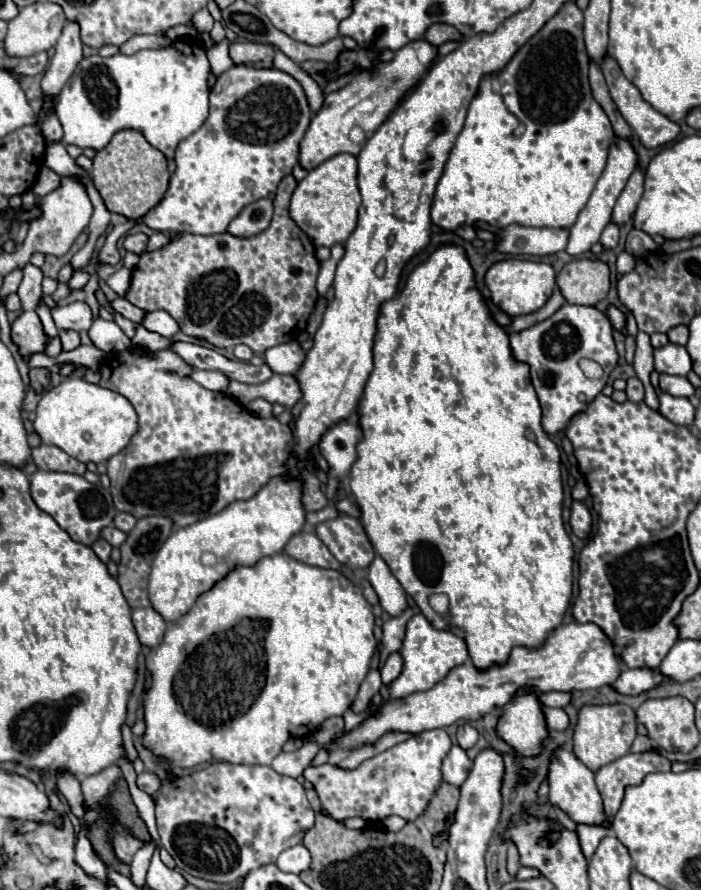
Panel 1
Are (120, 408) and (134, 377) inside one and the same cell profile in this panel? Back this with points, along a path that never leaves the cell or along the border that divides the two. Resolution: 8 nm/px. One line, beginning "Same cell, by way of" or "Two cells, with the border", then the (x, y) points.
Two cells, with the border (100, 386), (114, 390), (114, 392), (118, 392), (118, 394), (122, 394), (122, 396), (130, 400), (138, 415), (138, 430)

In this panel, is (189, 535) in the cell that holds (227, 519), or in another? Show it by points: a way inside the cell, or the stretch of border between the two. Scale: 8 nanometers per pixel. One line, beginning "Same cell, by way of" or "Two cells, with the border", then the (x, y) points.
Same cell, by way of (206, 527)

